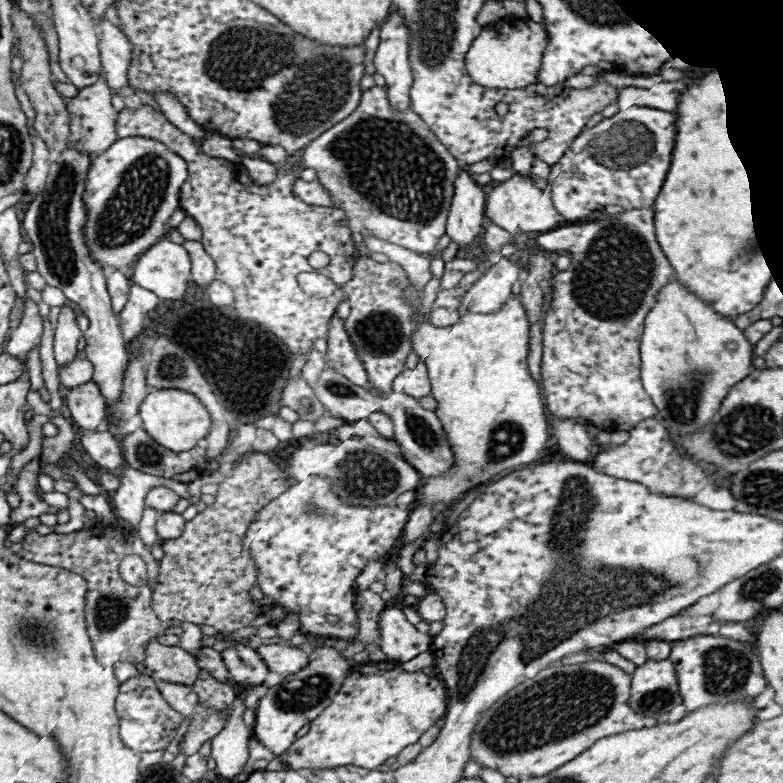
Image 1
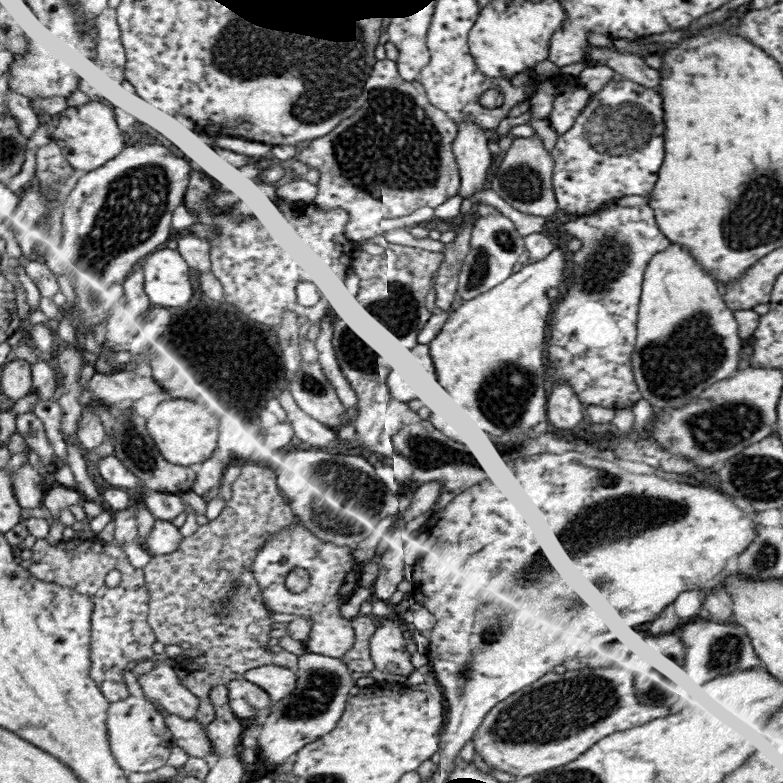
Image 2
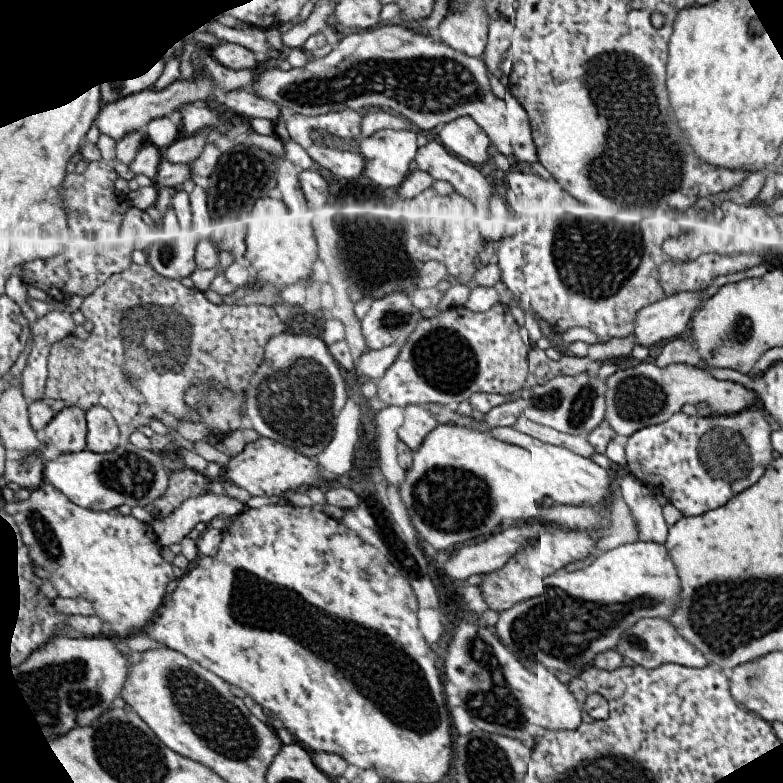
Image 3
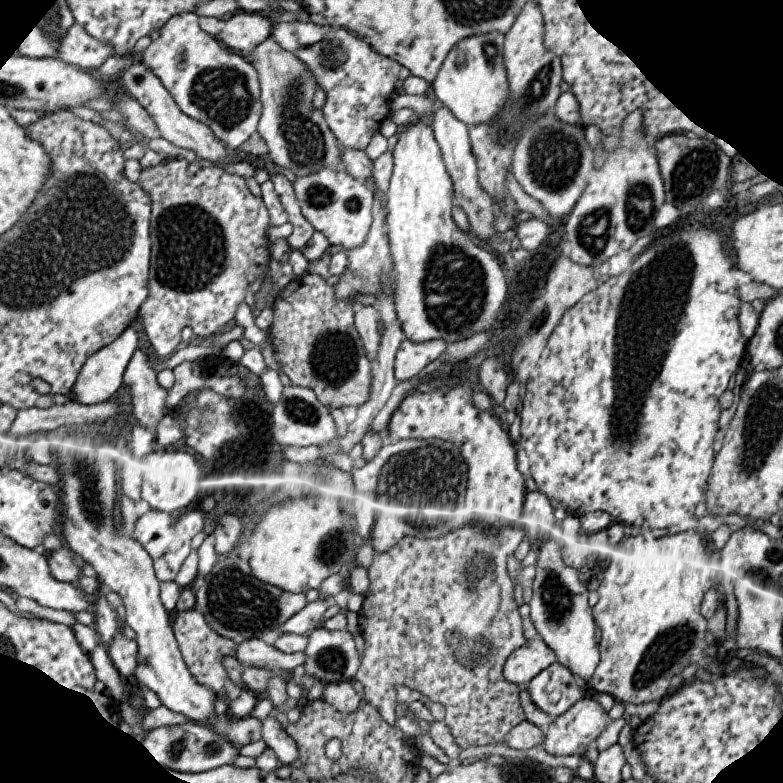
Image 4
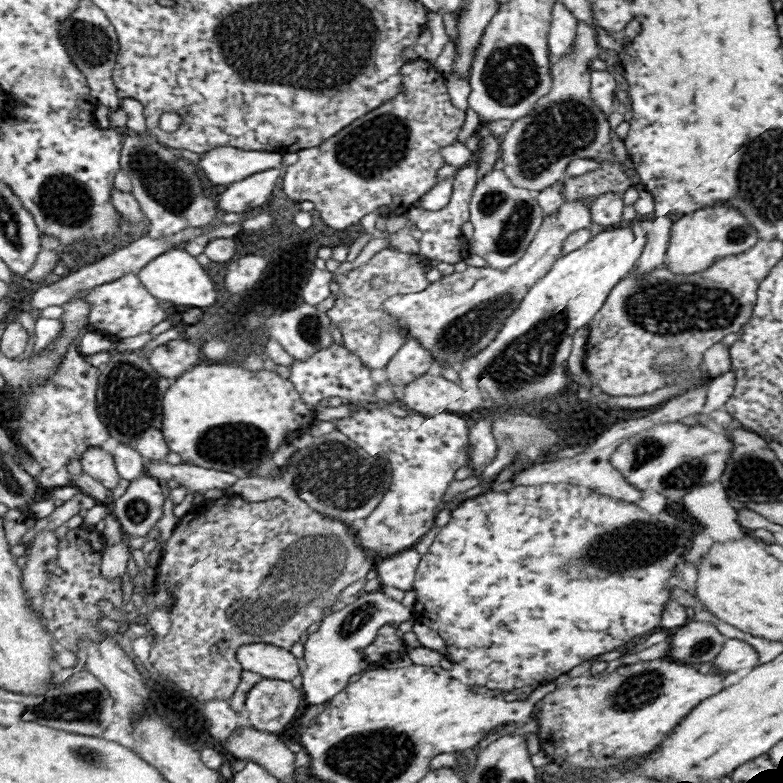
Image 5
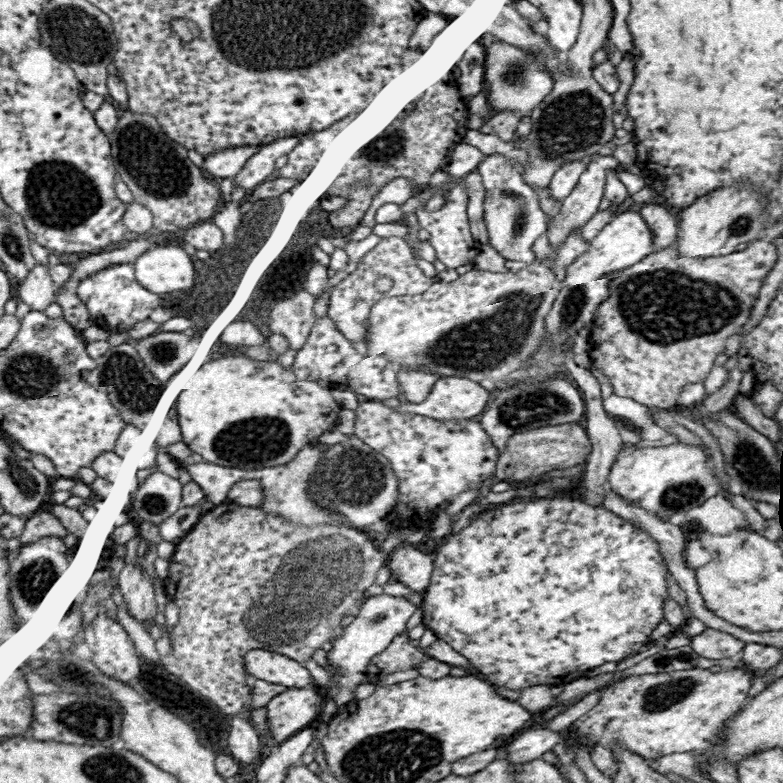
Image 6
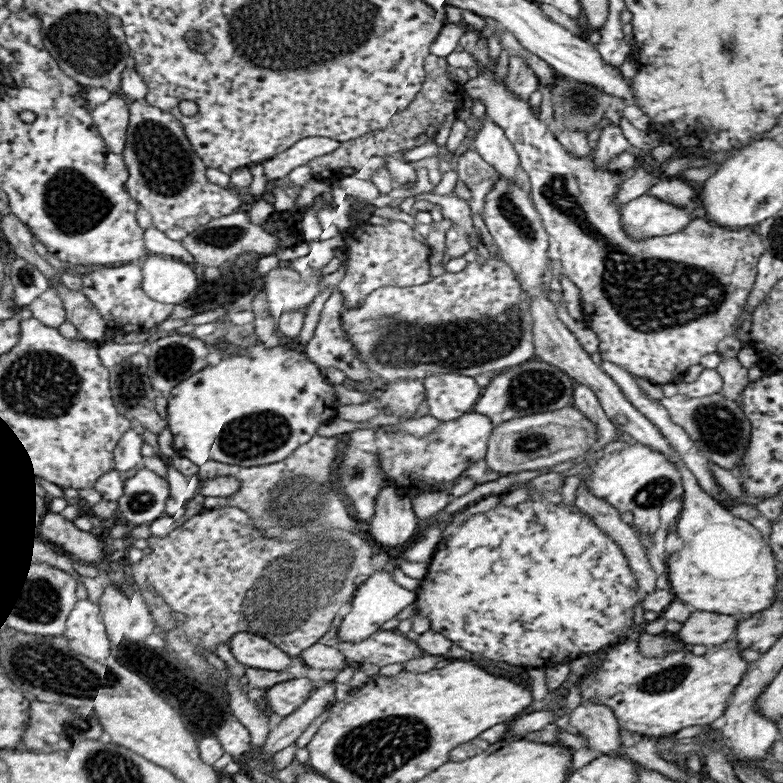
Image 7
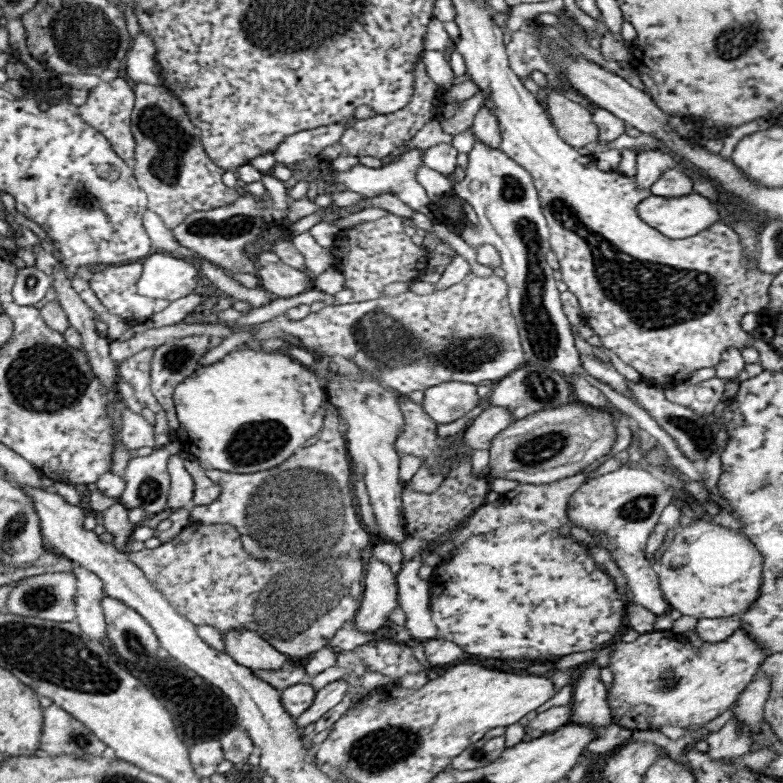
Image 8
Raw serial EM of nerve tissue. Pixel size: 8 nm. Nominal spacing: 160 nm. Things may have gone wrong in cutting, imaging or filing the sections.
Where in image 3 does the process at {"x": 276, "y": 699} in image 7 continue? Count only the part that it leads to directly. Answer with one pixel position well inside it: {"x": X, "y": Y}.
{"x": 66, "y": 429}

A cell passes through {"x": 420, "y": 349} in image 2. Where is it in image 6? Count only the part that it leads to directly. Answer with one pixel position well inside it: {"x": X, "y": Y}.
{"x": 451, "y": 398}

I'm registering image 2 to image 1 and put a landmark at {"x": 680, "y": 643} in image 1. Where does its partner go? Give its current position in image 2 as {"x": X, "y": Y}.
{"x": 676, "y": 631}

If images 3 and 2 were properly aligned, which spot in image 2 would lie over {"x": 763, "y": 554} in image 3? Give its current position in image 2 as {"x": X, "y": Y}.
{"x": 723, "y": 140}

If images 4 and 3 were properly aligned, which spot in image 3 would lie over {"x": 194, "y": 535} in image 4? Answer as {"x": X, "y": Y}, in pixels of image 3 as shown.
{"x": 325, "y": 161}

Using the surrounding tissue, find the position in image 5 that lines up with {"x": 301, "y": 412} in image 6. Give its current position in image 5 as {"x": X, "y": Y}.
{"x": 287, "y": 417}

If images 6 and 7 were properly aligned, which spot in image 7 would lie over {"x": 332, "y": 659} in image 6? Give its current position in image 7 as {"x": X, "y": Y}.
{"x": 319, "y": 649}

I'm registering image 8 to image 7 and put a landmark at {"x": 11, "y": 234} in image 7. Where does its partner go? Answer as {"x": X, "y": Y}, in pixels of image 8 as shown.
{"x": 14, "y": 228}

